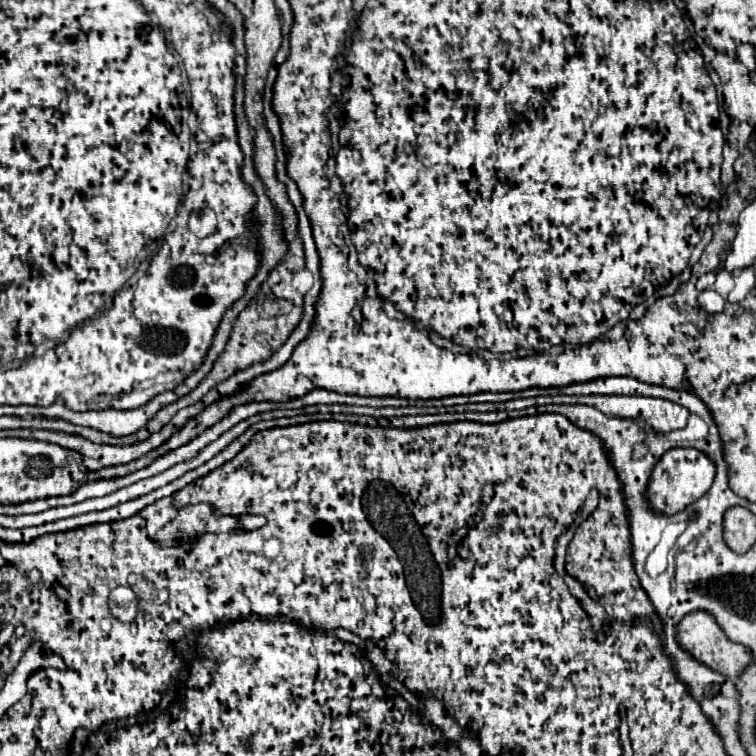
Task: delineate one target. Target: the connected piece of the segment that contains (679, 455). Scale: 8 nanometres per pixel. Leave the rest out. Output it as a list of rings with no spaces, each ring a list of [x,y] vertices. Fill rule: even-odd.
[[[681,447],[671,449],[661,457],[661,461],[655,465],[655,469],[649,477],[649,485],[647,485],[649,507],[655,513],[675,515],[675,513],[683,511],[689,503],[703,497],[705,491],[711,487],[713,477],[715,477],[715,465],[705,453],[701,453],[697,449],[681,449]]]

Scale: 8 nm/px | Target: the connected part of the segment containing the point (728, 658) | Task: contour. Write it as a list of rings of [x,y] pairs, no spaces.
[[[695,611],[695,613],[689,613],[689,615],[685,615],[681,619],[681,623],[677,625],[677,643],[687,653],[693,653],[693,659],[697,659],[703,665],[707,665],[709,669],[713,669],[713,671],[717,671],[717,673],[721,673],[725,677],[733,677],[733,679],[751,661],[751,653],[745,647],[741,647],[737,643],[731,643],[725,637],[725,633],[719,629],[715,619],[705,611]]]

